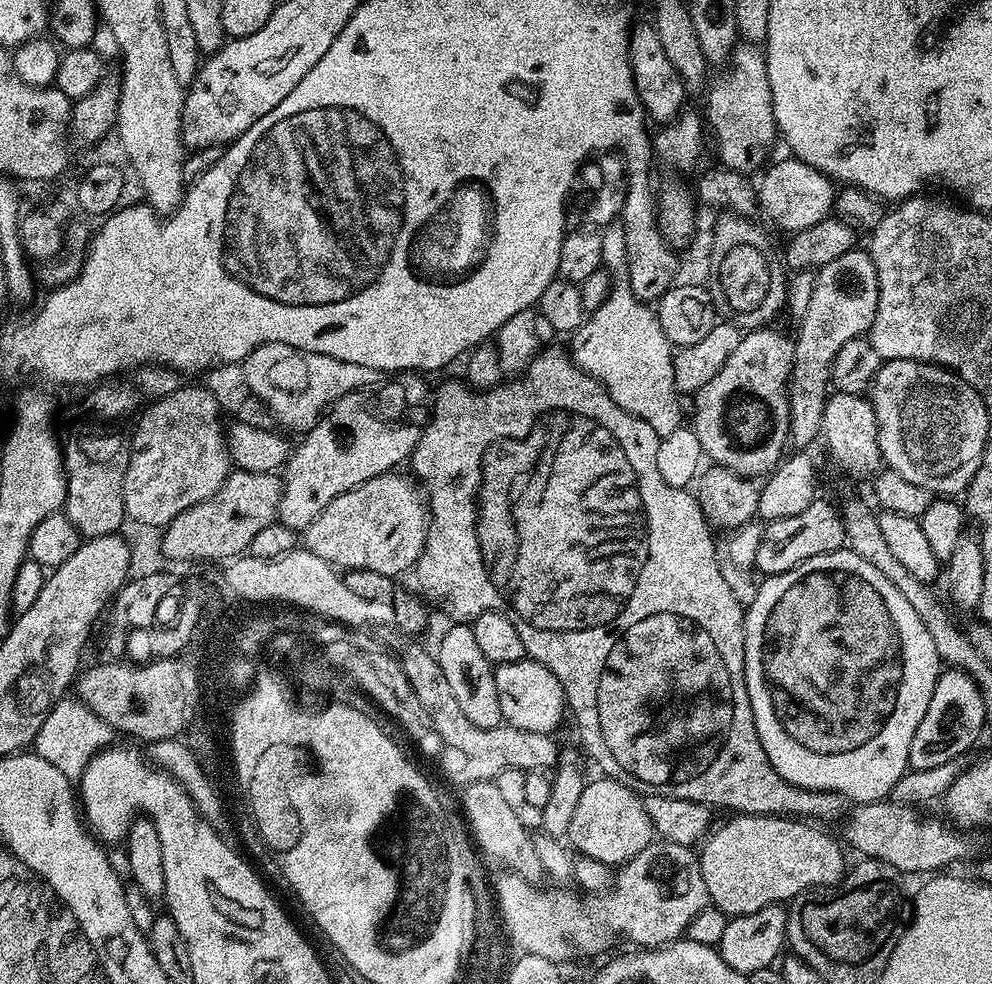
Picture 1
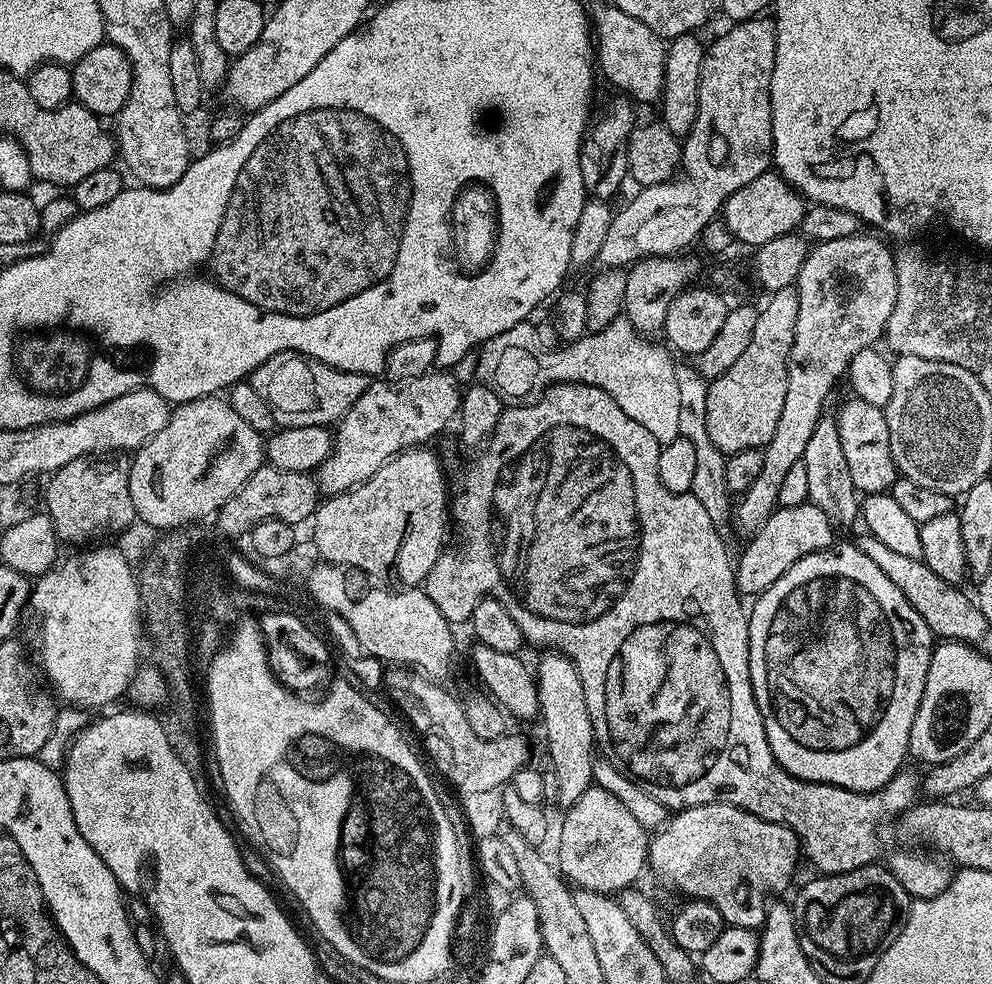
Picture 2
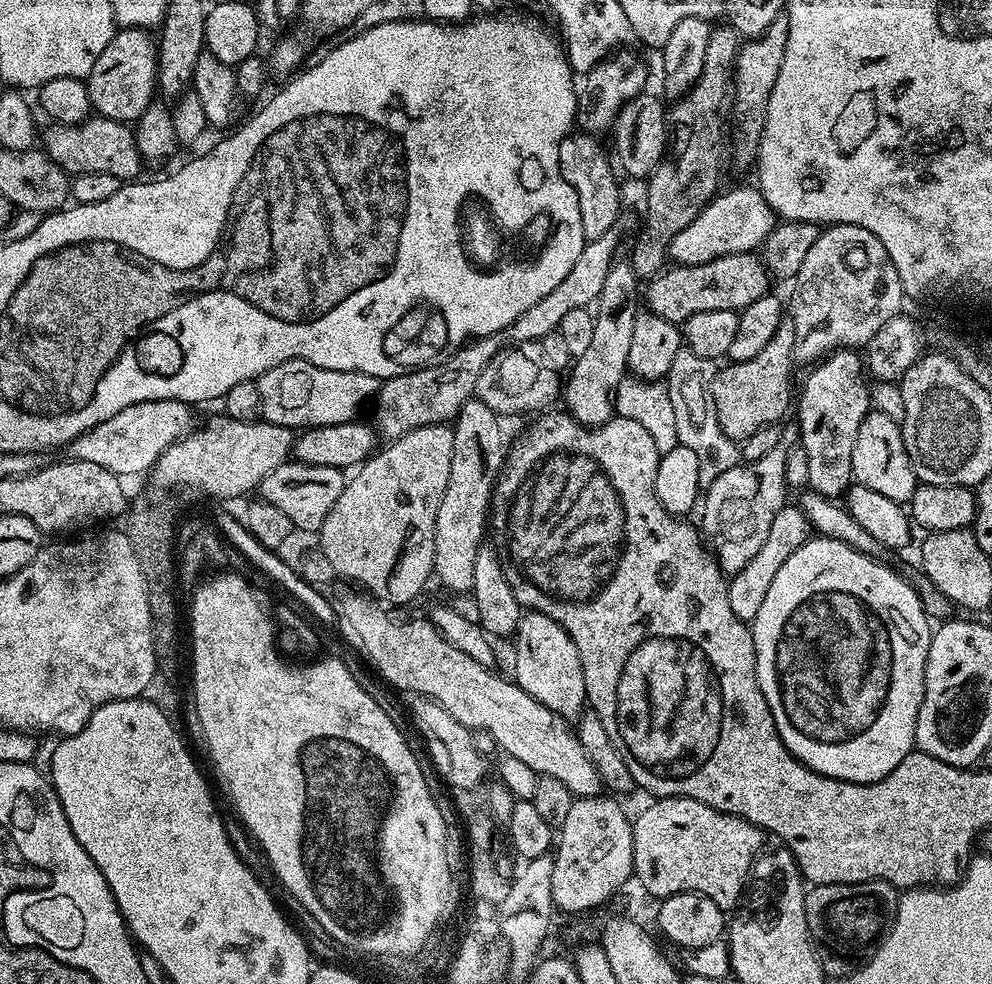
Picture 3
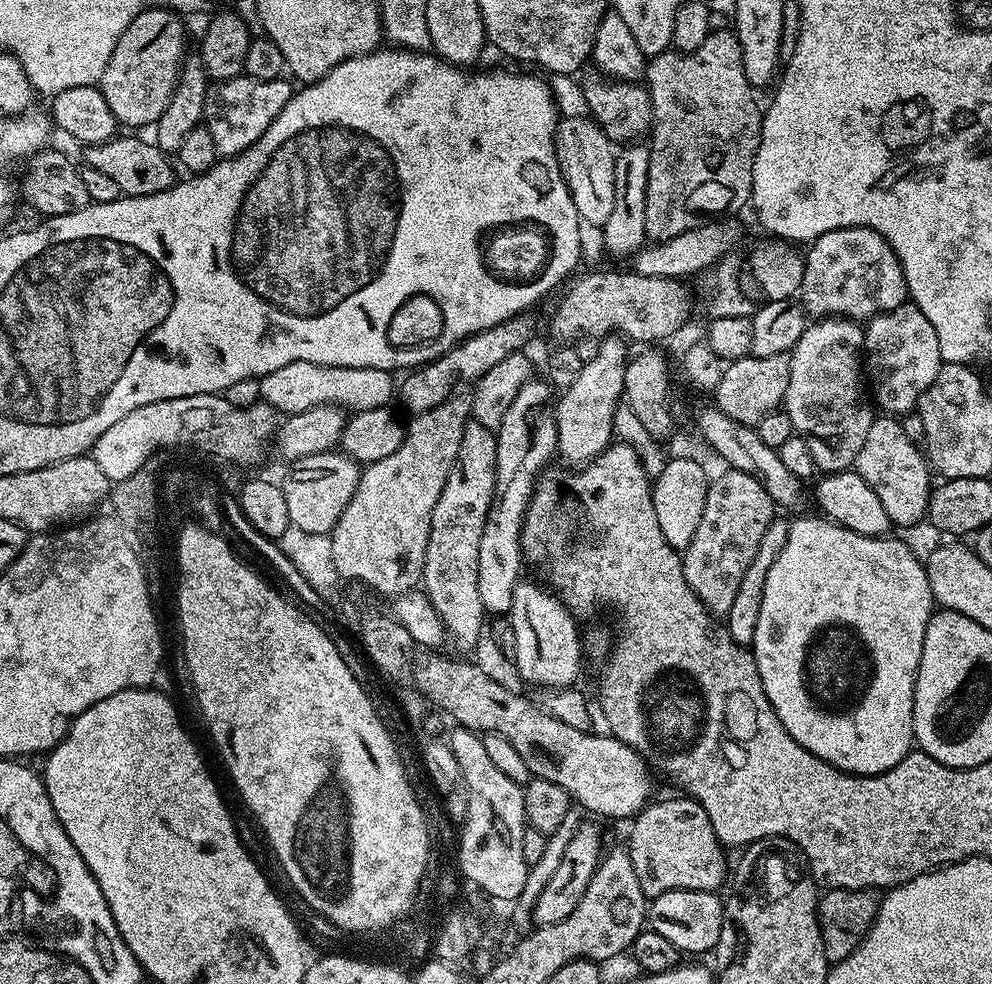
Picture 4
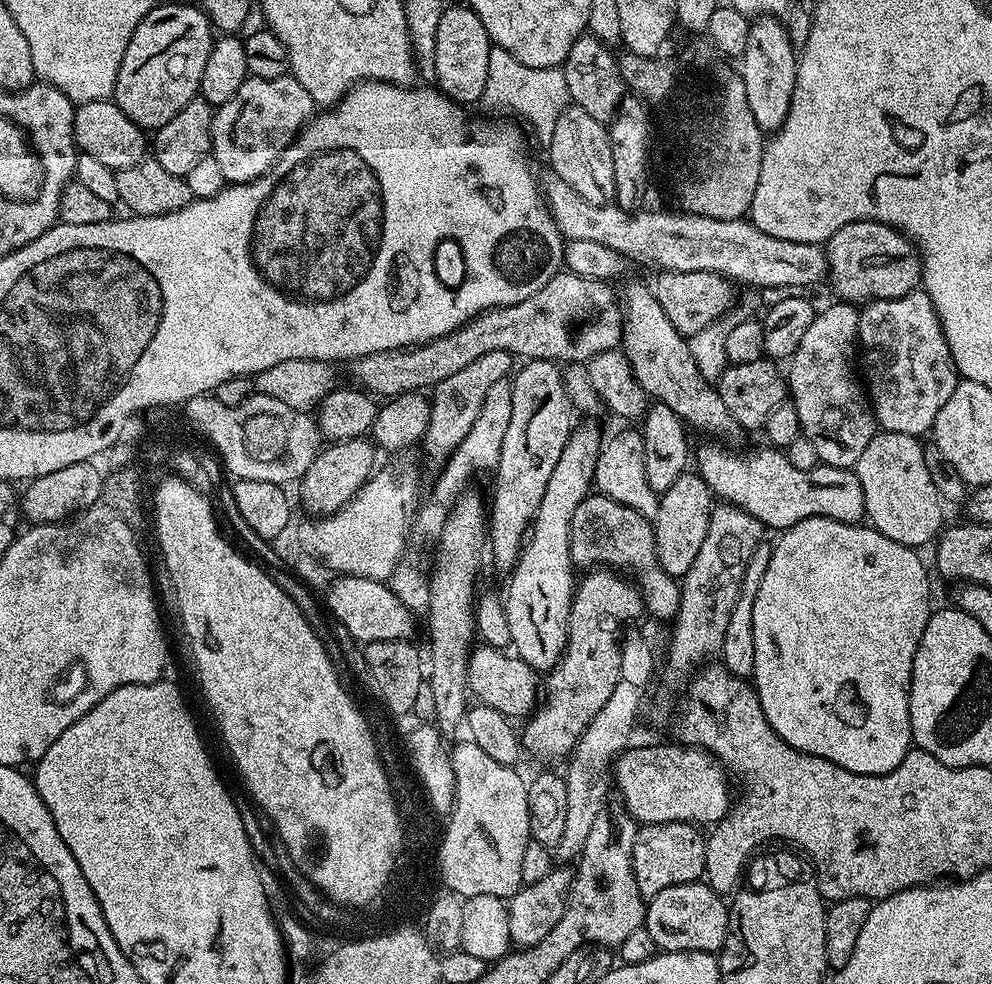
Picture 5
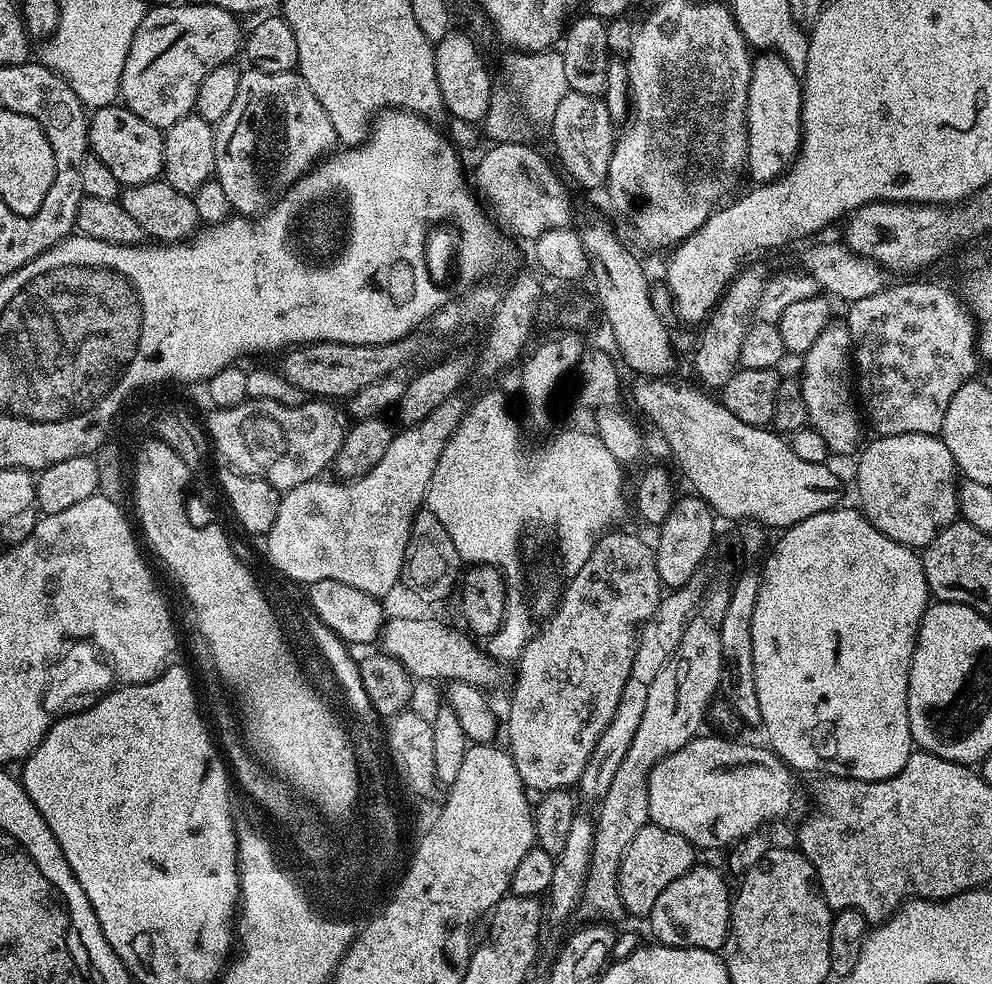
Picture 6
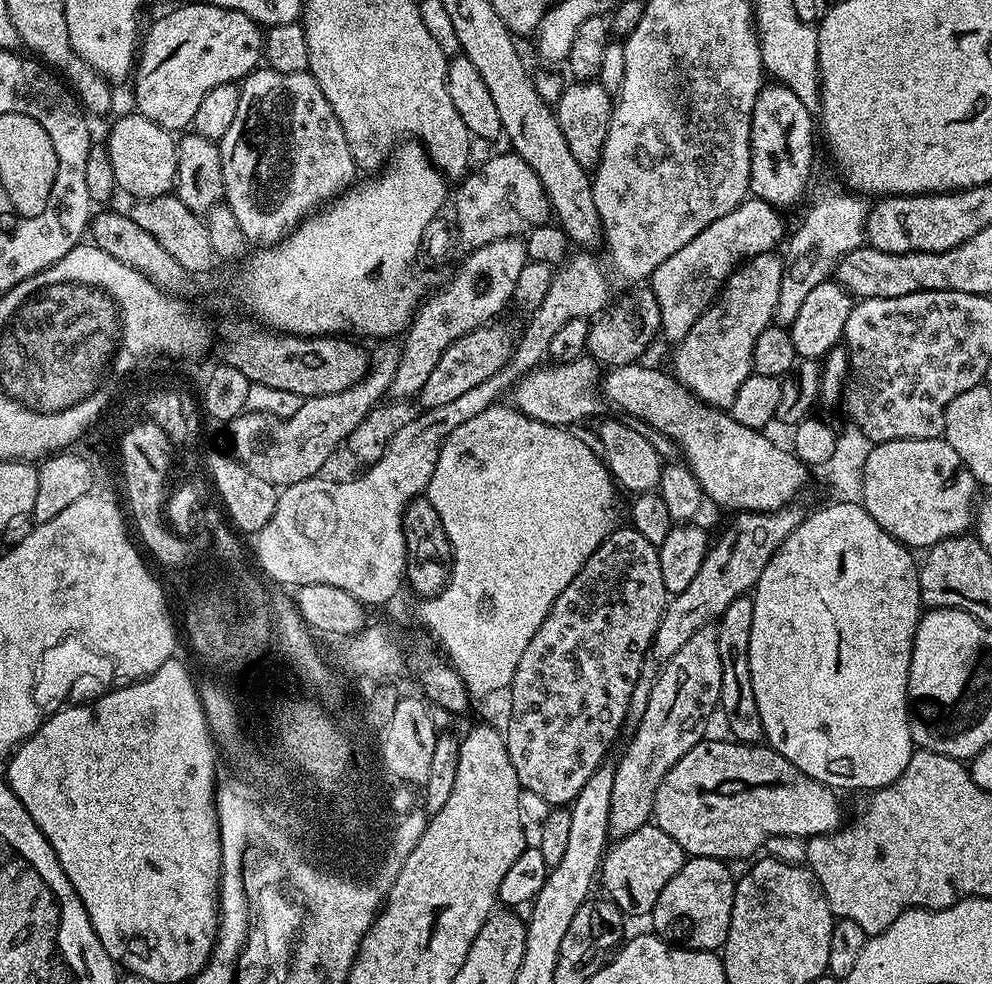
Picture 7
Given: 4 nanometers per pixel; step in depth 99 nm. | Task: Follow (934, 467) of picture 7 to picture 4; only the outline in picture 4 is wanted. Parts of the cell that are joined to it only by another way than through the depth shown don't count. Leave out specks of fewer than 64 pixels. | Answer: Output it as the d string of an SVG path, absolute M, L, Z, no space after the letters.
M888 414L875 417L867 431L866 442L858 452L854 471L878 498L882 498L882 507L897 529L912 528L927 517L928 496L933 489L933 485L928 484L930 465L918 444L906 436L899 419Z

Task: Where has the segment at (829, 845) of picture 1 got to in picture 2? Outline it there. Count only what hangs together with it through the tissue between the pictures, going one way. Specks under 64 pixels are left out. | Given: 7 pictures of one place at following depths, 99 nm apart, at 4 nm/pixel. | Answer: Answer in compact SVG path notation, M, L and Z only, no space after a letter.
M696 804L692 808L681 808L675 814L667 817L667 823L659 829L648 841L648 862L647 867L656 871L656 876L660 880L665 880L672 888L677 888L680 892L685 892L685 897L705 900L714 905L718 910L718 914L722 914L725 925L734 927L744 927L755 930L763 929L766 919L766 903L764 899L772 896L775 892L784 892L788 888L788 883L792 880L792 875L796 872L796 863L801 863L802 845L800 839L794 834L794 830L790 830L785 824L778 822L770 822L758 818L754 814L750 814L746 810L742 810L738 806L730 806L729 804Z

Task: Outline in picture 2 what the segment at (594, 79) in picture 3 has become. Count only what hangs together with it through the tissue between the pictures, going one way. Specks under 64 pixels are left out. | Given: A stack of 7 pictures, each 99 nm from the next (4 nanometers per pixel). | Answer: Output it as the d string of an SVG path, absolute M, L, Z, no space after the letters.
M616 94L616 97L604 108L600 117L589 123L584 141L580 143L580 173L584 179L585 193L605 202L620 188L623 180L629 179L627 164L627 144L631 134L638 127L633 101L627 95Z

